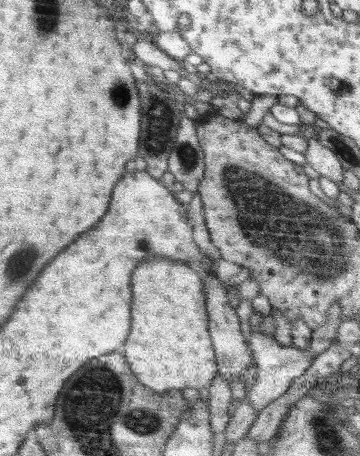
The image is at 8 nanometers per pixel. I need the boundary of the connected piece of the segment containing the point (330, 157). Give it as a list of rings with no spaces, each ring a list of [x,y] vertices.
[[[317,136],[308,139],[309,148],[304,152],[306,161],[322,177],[332,180],[336,185],[342,185],[344,168],[336,156],[318,143]]]

